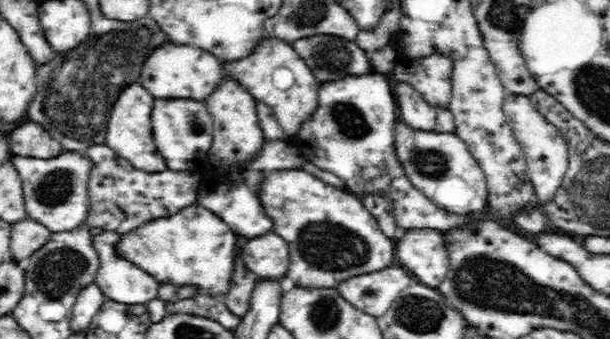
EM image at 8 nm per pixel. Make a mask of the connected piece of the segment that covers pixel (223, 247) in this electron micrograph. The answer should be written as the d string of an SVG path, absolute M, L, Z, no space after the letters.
M198 203L184 207L172 216L150 221L122 235L118 241L118 251L129 260L139 264L144 271L153 275L156 280L177 287L196 287L204 294L221 298L232 287L232 272L235 262L237 235L218 215L201 207Z

